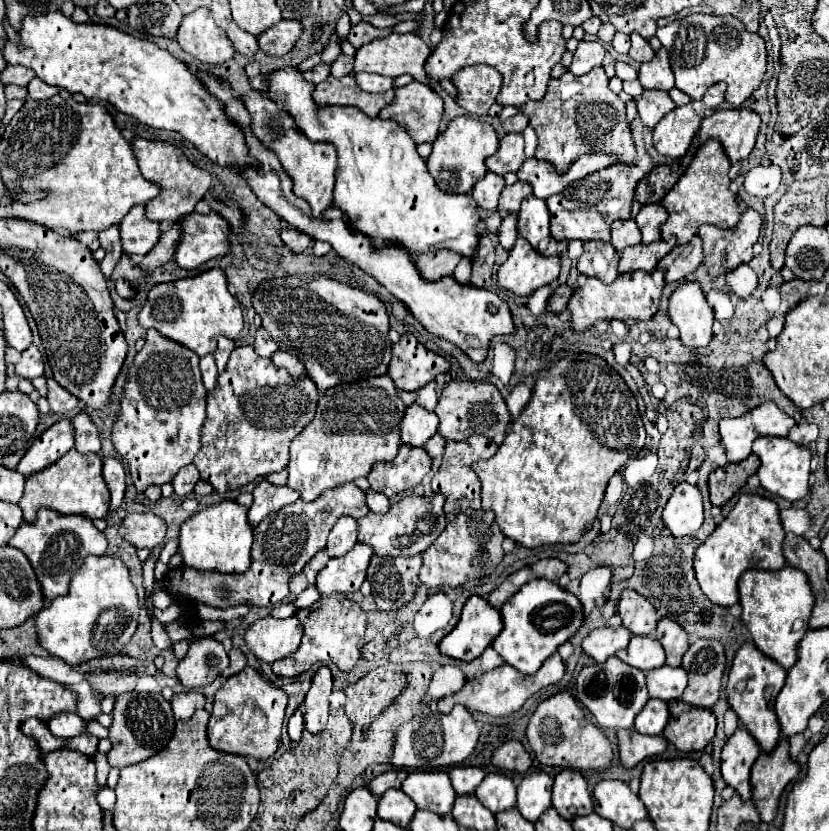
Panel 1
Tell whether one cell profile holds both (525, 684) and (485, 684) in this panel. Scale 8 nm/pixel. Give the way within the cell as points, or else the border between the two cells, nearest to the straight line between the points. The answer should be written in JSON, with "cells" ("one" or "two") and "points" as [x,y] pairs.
{"cells":"one","points":[[504,683]]}

